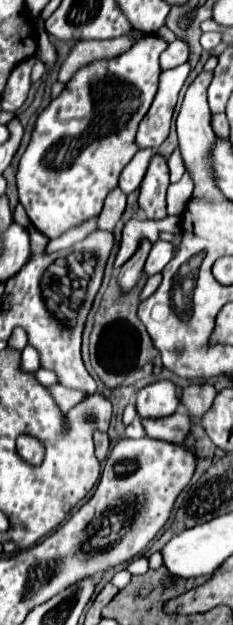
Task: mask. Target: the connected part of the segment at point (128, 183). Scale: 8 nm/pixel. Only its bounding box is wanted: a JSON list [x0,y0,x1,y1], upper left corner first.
[119,148,153,194]

